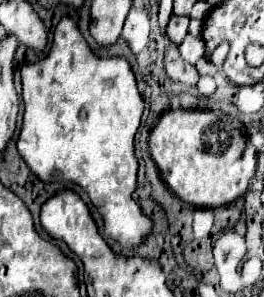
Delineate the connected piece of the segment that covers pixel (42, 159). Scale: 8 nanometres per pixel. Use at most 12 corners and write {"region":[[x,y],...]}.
{"region":[[72,18],[22,66],[16,144],[44,184],[84,190],[124,254],[144,100]]}

